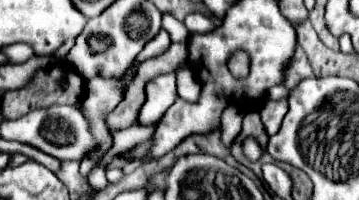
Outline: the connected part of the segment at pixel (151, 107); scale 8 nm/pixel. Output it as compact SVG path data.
M176 72L162 74L146 84L146 102L140 110L138 124L154 124L176 100Z

